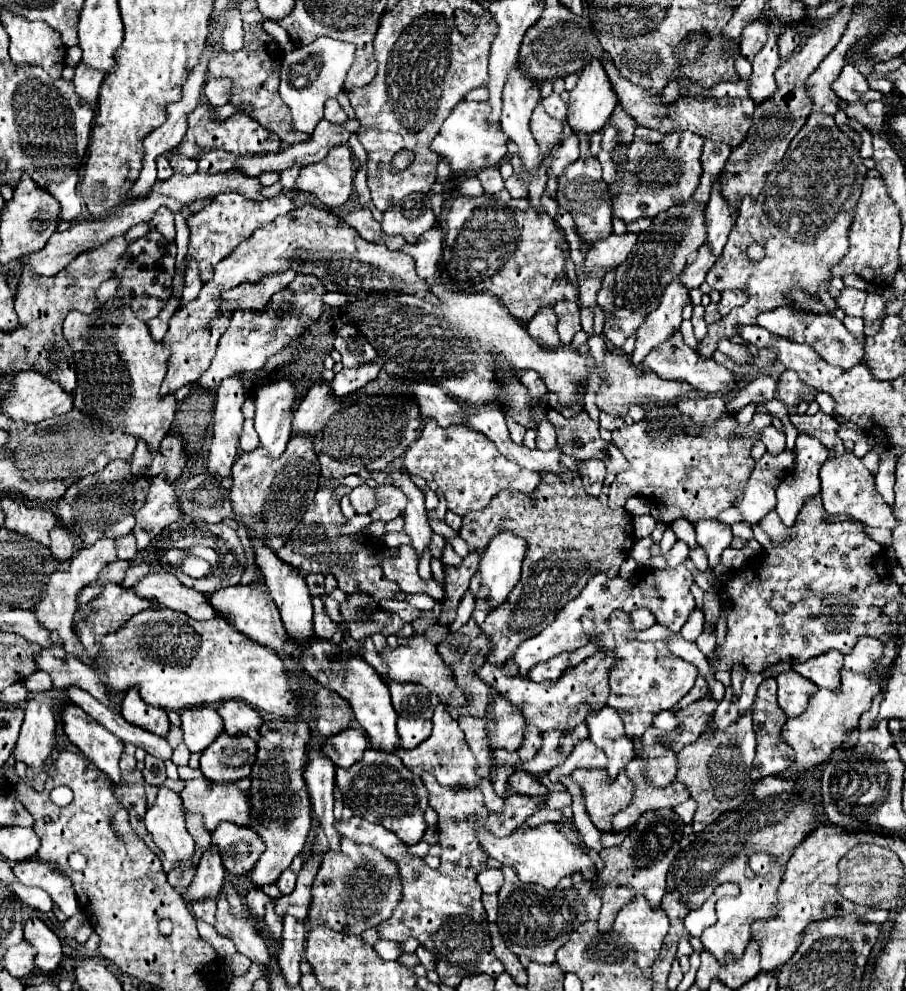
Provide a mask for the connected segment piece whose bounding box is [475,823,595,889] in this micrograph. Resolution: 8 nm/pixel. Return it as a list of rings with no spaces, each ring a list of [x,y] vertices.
[[[475,823],[475,831],[479,837],[481,849],[491,859],[497,859],[503,867],[505,865],[513,867],[517,871],[517,877],[523,883],[539,883],[547,889],[553,889],[565,875],[571,875],[577,871],[581,871],[585,875],[585,879],[593,879],[595,865],[589,859],[589,855],[583,851],[585,849],[583,843],[575,845],[573,841],[563,837],[557,823],[543,823],[533,829],[527,825],[521,825],[519,831],[513,831],[509,837],[501,837],[501,839],[491,835],[489,831],[485,831],[483,823]]]

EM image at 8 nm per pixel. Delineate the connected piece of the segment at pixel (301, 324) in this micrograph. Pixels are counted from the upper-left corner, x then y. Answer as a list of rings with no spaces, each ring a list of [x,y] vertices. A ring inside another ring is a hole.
[[[297,273],[297,277],[285,287],[285,291],[279,291],[271,297],[265,311],[235,311],[231,317],[229,329],[219,339],[217,355],[211,363],[211,367],[201,375],[199,385],[205,389],[215,389],[219,383],[227,377],[233,377],[237,373],[253,373],[259,371],[267,359],[281,351],[281,347],[287,347],[295,337],[299,337],[303,331],[307,331],[323,313],[323,293],[325,285],[315,275],[303,275]],[[297,311],[301,311],[303,319],[297,319]]]

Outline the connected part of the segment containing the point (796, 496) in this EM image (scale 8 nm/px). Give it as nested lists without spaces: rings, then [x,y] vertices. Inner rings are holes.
[[[801,433],[797,437],[793,451],[797,455],[795,471],[787,479],[783,479],[781,485],[777,487],[775,511],[779,513],[785,525],[795,523],[795,517],[805,497],[819,493],[819,469],[827,461],[827,455],[829,455],[827,447],[819,439],[807,433]]]

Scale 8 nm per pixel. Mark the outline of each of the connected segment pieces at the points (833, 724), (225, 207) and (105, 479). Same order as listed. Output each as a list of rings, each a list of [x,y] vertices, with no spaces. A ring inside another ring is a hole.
[[[843,669],[841,671],[841,693],[819,689],[813,695],[813,699],[803,715],[799,715],[795,719],[787,719],[785,727],[781,727],[781,739],[789,747],[793,747],[795,759],[793,759],[791,767],[777,777],[795,779],[799,773],[805,773],[805,771],[825,763],[829,759],[829,755],[843,745],[847,733],[859,727],[861,713],[869,711],[871,699],[879,693],[881,693],[881,687],[877,681],[871,681],[865,675],[855,675],[855,673]]]
[[[239,193],[217,195],[203,211],[193,213],[187,219],[187,227],[191,231],[187,259],[197,261],[199,277],[203,279],[203,283],[207,283],[213,277],[215,265],[219,261],[223,261],[241,241],[249,239],[257,227],[263,227],[263,225],[271,223],[275,217],[285,215],[293,209],[295,209],[293,201],[287,195],[277,195],[273,199],[245,199]]]
[[[109,461],[103,471],[87,475],[67,489],[67,493],[57,503],[59,519],[87,545],[93,545],[101,537],[127,535],[135,527],[135,513],[147,499],[149,483],[151,481],[145,477],[131,475],[129,461]]]

